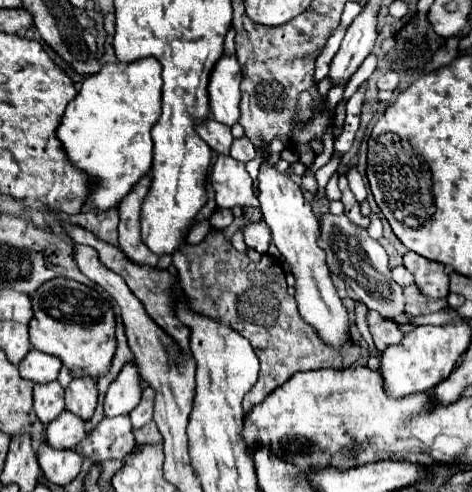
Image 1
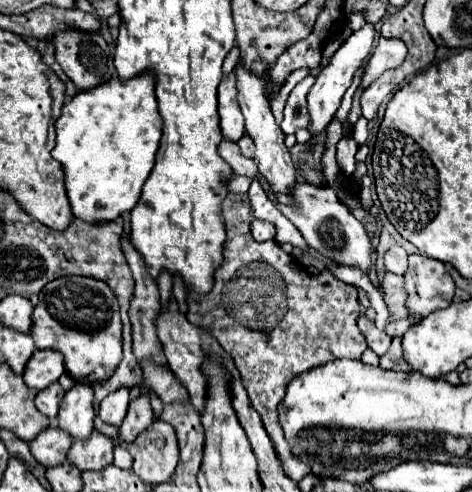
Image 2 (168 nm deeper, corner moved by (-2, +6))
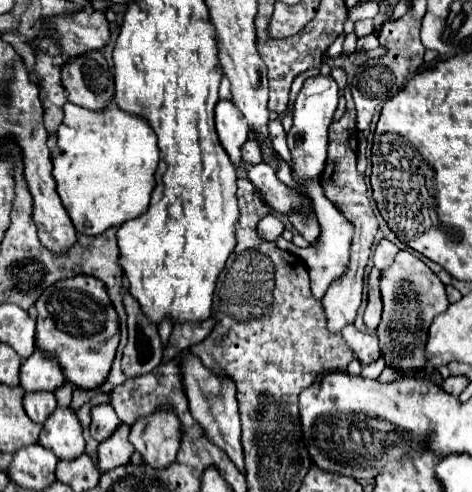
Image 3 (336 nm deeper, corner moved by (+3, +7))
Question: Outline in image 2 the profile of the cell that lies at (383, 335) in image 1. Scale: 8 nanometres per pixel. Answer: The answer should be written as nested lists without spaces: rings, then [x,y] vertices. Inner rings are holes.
[[[366,315],[358,319],[358,327],[360,331],[364,333],[366,341],[368,341],[368,347],[374,349],[378,355],[384,355],[388,349],[390,349],[390,343],[392,343],[392,337],[386,335],[382,329],[378,329],[374,325],[374,321],[370,321]]]

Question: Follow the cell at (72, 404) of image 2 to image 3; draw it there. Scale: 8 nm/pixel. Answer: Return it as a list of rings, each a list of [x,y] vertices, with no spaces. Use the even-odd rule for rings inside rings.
[[[57,408],[43,426],[39,444],[59,460],[75,460],[85,450],[83,428],[71,408]]]

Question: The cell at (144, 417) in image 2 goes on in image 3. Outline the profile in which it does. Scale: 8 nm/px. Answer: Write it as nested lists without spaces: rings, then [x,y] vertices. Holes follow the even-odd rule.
[[[121,424],[107,442],[99,444],[99,452],[97,452],[99,472],[109,472],[117,466],[129,464],[131,454],[135,452],[135,448],[131,446],[127,436],[129,436],[129,426]]]

